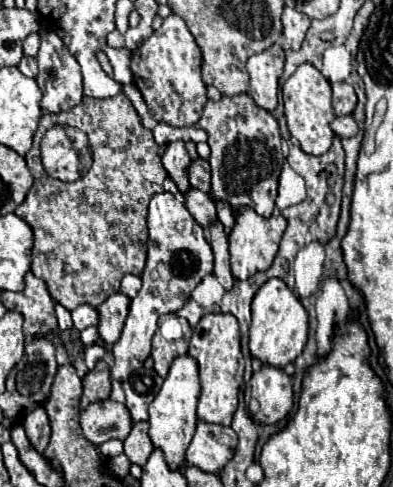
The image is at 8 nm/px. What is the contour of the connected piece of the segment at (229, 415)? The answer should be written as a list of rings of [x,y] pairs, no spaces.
[[[205,314],[193,330],[189,342],[189,356],[199,364],[201,394],[197,406],[197,418],[211,424],[231,426],[237,410],[239,386],[243,382],[243,358],[239,348],[239,324],[233,314]]]

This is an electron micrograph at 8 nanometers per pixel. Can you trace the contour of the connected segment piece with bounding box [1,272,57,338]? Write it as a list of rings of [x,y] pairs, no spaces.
[[[31,272],[25,276],[25,290],[3,292],[1,302],[7,310],[21,310],[25,318],[23,332],[27,338],[41,338],[57,328],[55,302],[47,292],[45,282]]]

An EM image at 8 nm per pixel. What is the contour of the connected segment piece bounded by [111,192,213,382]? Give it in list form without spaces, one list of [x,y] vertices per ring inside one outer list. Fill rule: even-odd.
[[[171,192],[155,194],[149,204],[147,216],[149,244],[147,244],[147,266],[141,274],[143,288],[131,300],[129,316],[125,320],[121,338],[113,344],[115,364],[111,368],[111,378],[115,382],[125,382],[137,368],[143,366],[145,358],[151,354],[151,340],[157,330],[157,320],[161,314],[177,312],[189,300],[191,290],[213,272],[213,252],[203,236],[203,228],[193,220],[181,200]]]

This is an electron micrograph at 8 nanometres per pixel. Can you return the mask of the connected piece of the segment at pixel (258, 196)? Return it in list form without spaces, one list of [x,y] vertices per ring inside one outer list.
[[[237,94],[223,96],[219,102],[209,100],[197,126],[203,128],[209,136],[211,200],[229,204],[235,214],[247,206],[253,208],[259,216],[271,218],[275,212],[277,182],[285,162],[277,120],[267,110],[259,108],[249,94]]]

